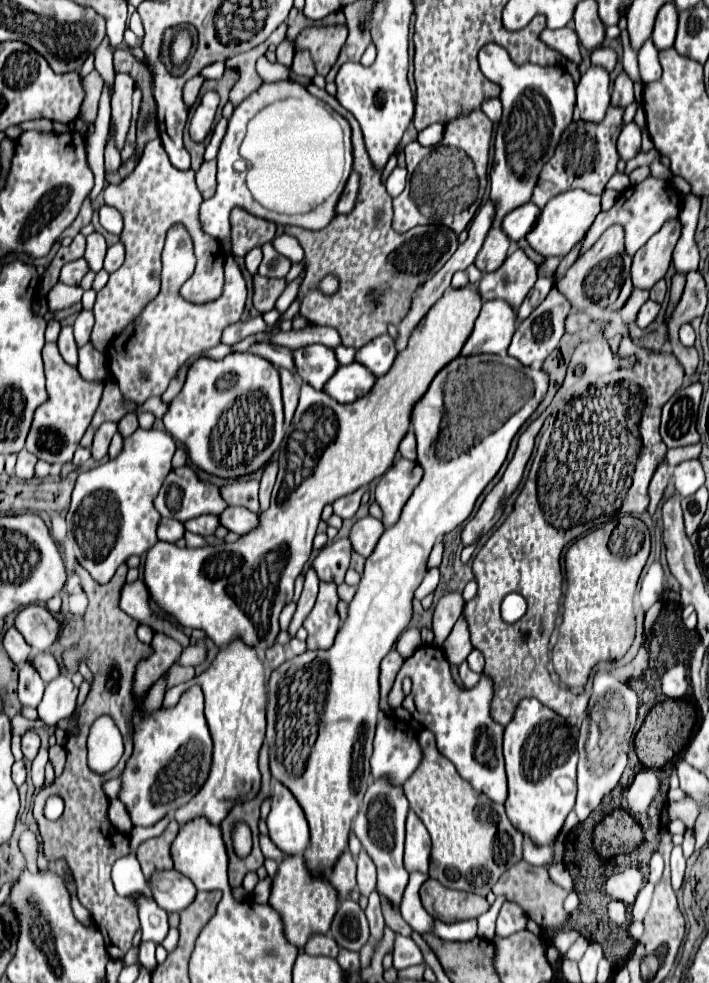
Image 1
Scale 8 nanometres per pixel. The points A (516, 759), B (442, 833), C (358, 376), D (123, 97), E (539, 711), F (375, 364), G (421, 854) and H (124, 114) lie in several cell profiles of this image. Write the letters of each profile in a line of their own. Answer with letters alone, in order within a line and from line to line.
A E
B
C
D H
F
G

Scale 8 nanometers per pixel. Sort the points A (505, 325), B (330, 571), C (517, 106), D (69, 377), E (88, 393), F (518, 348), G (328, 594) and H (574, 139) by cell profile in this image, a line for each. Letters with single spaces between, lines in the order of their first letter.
A
B
C
D E
F
G
H

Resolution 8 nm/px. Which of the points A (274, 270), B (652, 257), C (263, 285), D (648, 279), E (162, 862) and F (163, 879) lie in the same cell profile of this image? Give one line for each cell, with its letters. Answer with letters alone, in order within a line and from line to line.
A
B D
C
E
F

